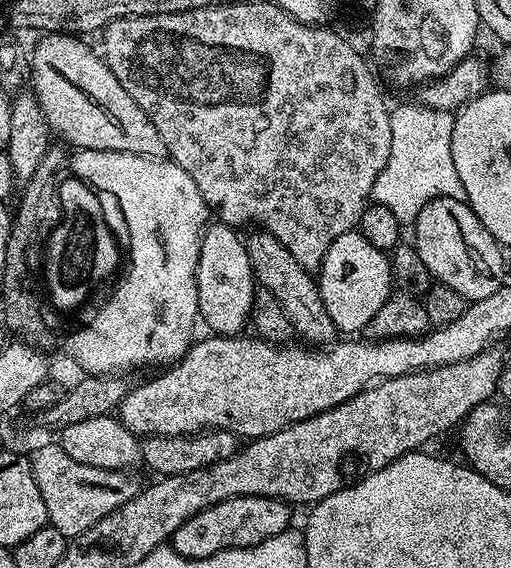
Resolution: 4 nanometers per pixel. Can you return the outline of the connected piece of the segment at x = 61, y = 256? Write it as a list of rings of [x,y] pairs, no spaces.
[[[73,177],[63,178],[58,188],[58,201],[62,207],[62,220],[46,239],[46,283],[53,303],[60,309],[78,306],[92,287],[106,278],[118,263],[118,247],[106,223],[99,194],[89,184]]]

